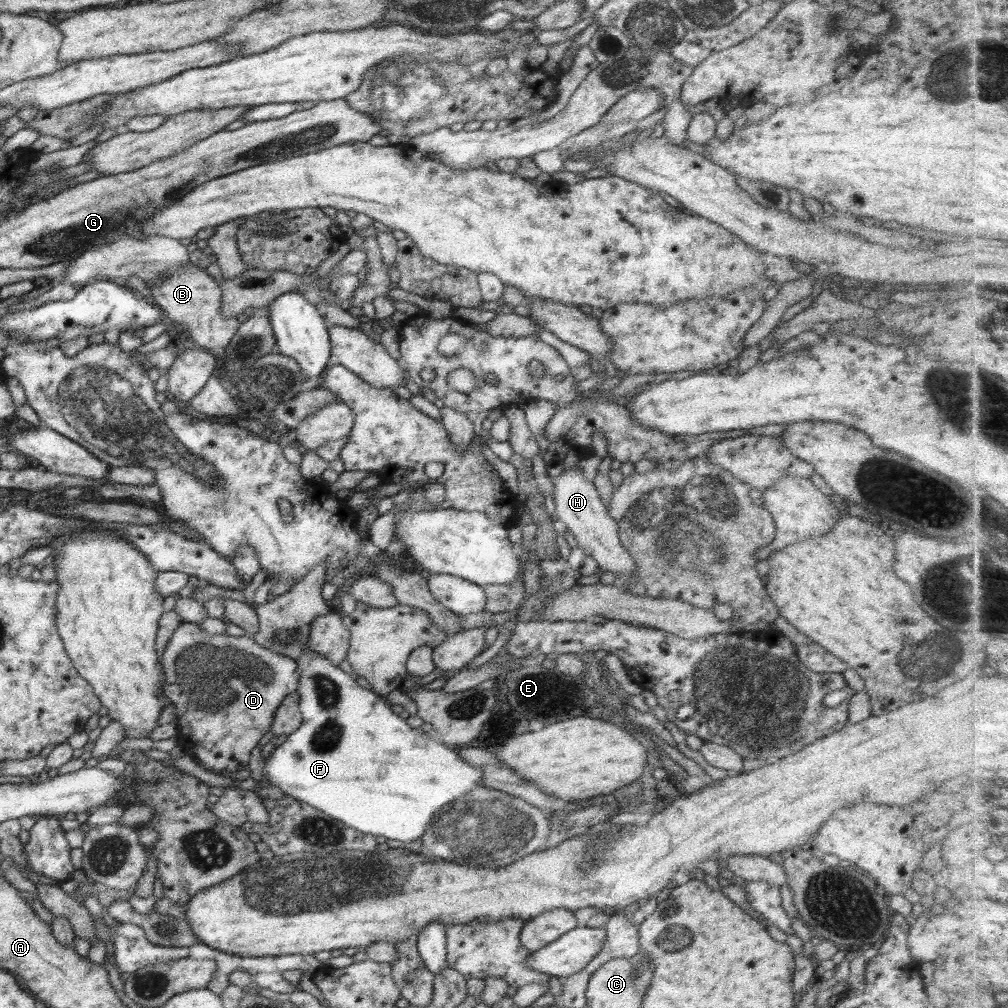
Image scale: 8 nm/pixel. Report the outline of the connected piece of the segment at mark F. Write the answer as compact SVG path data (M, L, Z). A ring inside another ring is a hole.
M308 647L302 658L297 693L304 722L265 761L263 778L272 786L334 816L350 828L400 842L421 839L432 819L449 810L452 803L465 797L473 788L482 787L484 772L462 759L455 747L442 743L433 732L424 733L421 727L412 728L390 709L390 703L383 696L360 685L325 656Z

